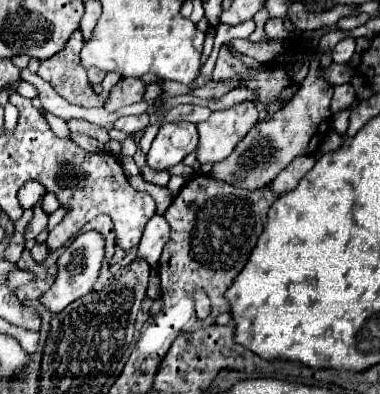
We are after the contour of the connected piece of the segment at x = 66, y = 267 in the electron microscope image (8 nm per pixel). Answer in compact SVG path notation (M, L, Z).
M84 231L84 233L80 233L72 243L68 243L66 251L60 255L60 259L58 259L58 277L56 277L54 285L50 287L50 291L40 297L40 301L52 313L60 313L72 301L88 295L92 291L94 281L100 275L104 257L106 257L106 239L104 239L104 235L100 231Z

